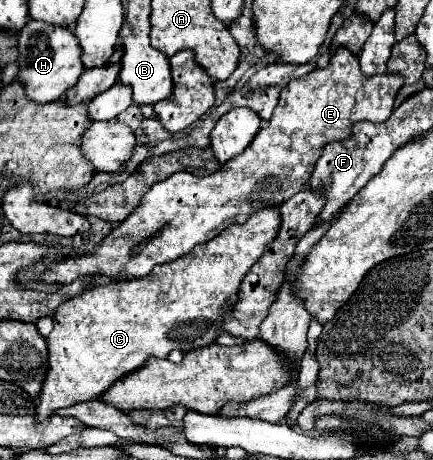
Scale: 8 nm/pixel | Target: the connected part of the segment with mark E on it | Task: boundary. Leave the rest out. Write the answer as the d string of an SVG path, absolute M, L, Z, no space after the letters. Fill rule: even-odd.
M337 49L327 67L315 69L309 75L289 81L287 87L283 87L273 117L263 129L259 129L255 139L249 143L249 147L239 157L225 163L217 173L211 173L205 177L199 177L193 173L173 173L167 181L155 183L145 193L141 205L135 207L135 211L125 221L121 221L103 239L101 245L97 245L89 253L79 253L79 255L63 259L61 263L45 271L41 279L47 283L67 285L73 279L85 277L85 275L107 275L113 279L145 277L155 265L163 265L163 263L183 257L185 253L193 251L195 245L205 243L207 239L213 239L223 229L227 229L231 223L245 223L253 211L267 207L267 205L279 207L283 201L299 193L299 189L307 187L307 177L311 177L311 169L315 161L319 159L321 147L325 143L347 139L351 135L351 125L355 121L363 121L363 119L373 121L373 123L385 121L393 111L395 95L401 89L401 85L403 85L403 79L395 77L395 73L367 77L365 73L361 73L357 55L353 55L349 49ZM143 239L149 239L149 243L139 253L131 253L131 249L139 245Z

